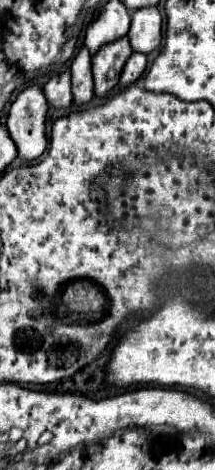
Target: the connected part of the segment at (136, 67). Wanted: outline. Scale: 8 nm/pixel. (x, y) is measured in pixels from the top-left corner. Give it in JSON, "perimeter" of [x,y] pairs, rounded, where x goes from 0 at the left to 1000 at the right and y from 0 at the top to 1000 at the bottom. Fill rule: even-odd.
{"perimeter":[[[619,113],[619,117],[591,126],[591,134],[581,134],[572,151],[563,151],[553,185],[591,185],[591,181],[628,177],[628,172],[656,164],[656,155],[674,151],[674,138],[684,138],[684,121],[674,121],[674,117],[647,117],[647,113]]]}

